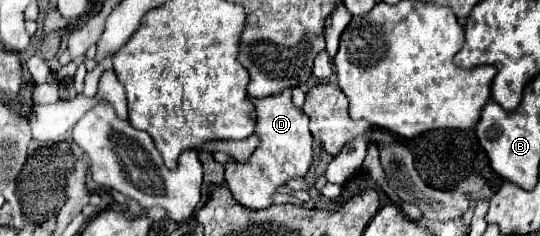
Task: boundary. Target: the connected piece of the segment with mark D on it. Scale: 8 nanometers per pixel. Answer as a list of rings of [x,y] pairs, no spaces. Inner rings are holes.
[[[283,89],[277,95],[251,99],[257,109],[257,133],[261,145],[255,149],[247,163],[227,163],[225,181],[235,201],[247,209],[265,209],[271,205],[271,197],[289,179],[305,177],[313,163],[313,135],[309,131],[309,117],[297,109],[291,101],[291,89]]]

